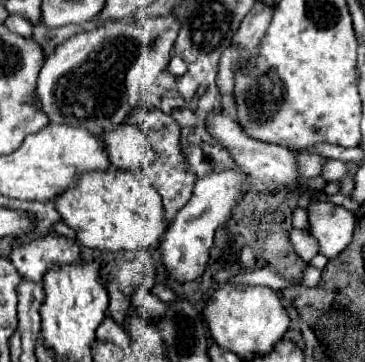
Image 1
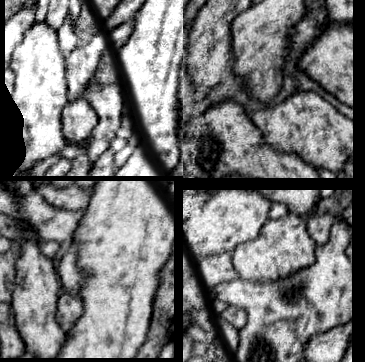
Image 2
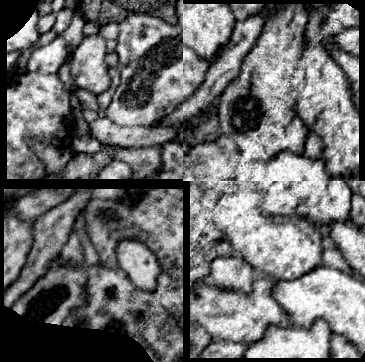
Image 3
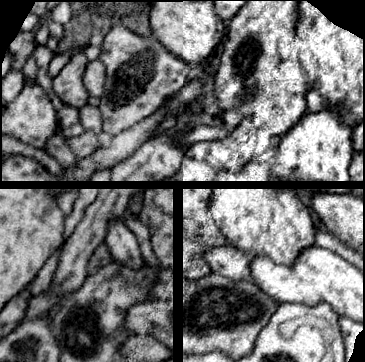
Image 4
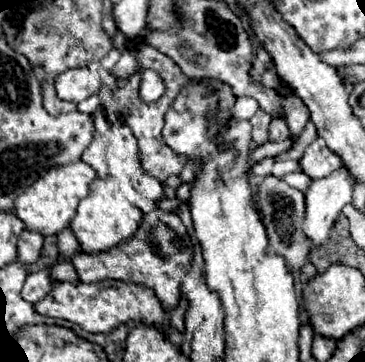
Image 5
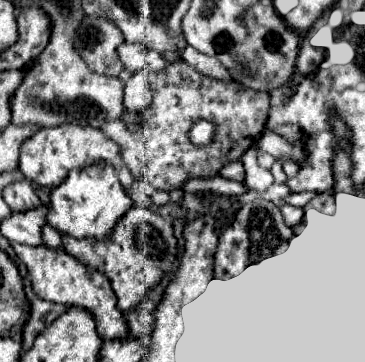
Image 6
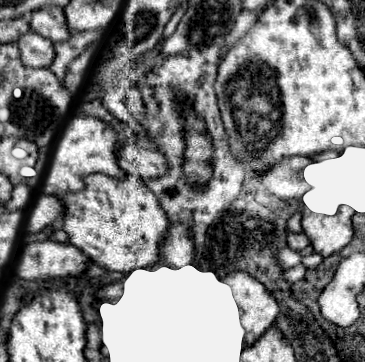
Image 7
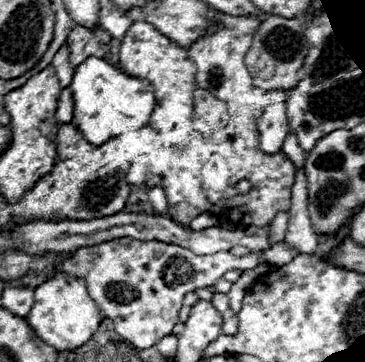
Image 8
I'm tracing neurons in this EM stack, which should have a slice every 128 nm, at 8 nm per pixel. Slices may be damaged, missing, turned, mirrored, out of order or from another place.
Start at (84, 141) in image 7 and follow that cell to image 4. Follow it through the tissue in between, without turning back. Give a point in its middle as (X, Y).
(318, 273)

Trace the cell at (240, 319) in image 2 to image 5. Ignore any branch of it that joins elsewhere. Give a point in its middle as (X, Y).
(51, 99)

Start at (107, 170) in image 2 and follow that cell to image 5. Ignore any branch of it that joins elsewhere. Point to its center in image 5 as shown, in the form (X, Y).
(279, 131)

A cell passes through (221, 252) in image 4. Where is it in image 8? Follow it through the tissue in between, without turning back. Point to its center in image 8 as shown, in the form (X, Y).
(218, 57)

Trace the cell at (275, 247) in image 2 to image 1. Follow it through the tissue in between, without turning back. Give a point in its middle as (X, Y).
(115, 211)

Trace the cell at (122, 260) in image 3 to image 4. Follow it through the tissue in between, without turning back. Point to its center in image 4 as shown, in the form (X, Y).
(123, 246)

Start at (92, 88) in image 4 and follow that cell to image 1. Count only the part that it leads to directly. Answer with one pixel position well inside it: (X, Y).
(305, 244)

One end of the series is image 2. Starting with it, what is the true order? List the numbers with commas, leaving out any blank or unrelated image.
2, 5, 6, 8, 3, 4, 1, 7

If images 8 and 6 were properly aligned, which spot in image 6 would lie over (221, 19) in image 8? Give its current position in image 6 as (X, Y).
(46, 85)

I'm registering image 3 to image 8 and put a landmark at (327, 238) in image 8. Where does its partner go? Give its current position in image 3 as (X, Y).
(35, 224)

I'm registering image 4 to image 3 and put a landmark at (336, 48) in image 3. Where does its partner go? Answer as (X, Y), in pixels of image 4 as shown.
(323, 28)

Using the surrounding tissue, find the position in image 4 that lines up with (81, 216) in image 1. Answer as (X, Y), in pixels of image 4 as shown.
(286, 203)

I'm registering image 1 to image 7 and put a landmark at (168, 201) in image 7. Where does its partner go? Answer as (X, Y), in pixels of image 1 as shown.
(175, 204)

